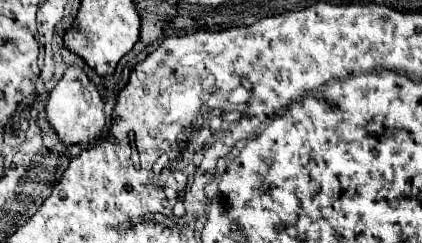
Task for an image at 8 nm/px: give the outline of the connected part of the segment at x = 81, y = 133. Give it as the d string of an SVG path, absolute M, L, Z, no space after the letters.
M68 67L46 101L46 119L66 147L96 143L104 129L104 101L80 67Z

